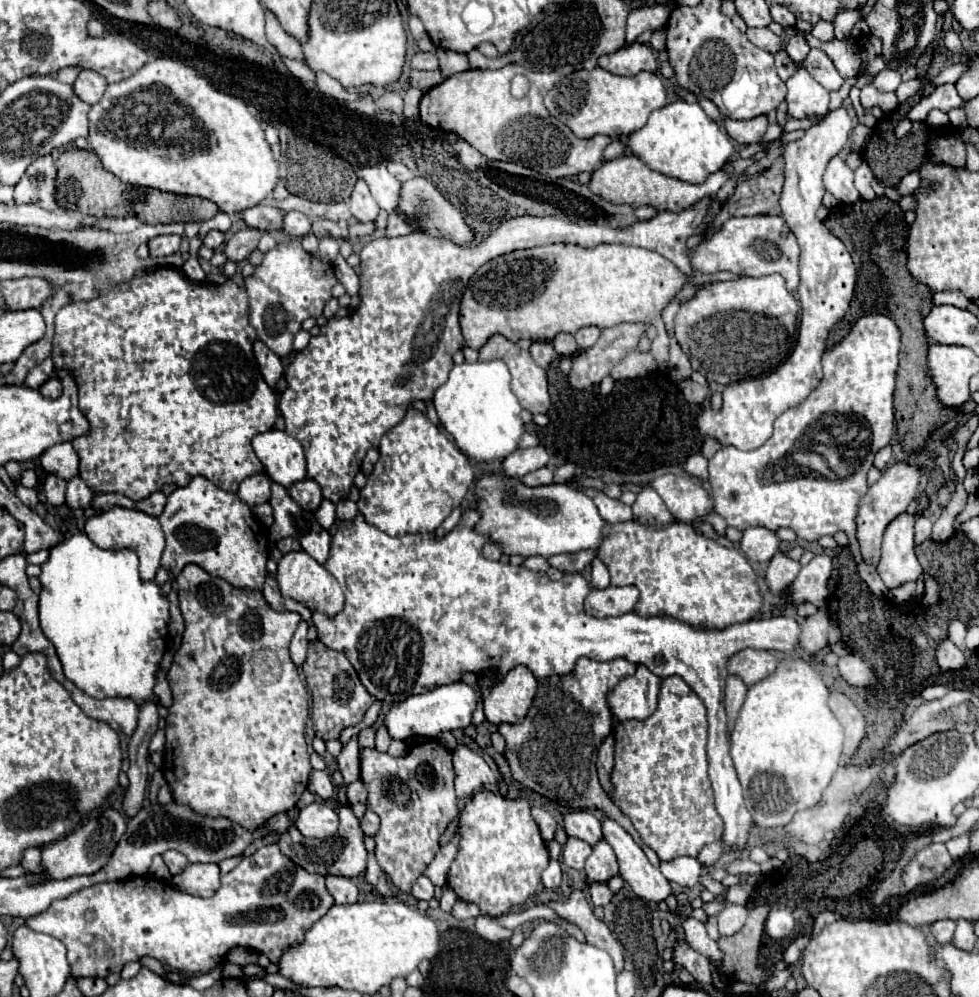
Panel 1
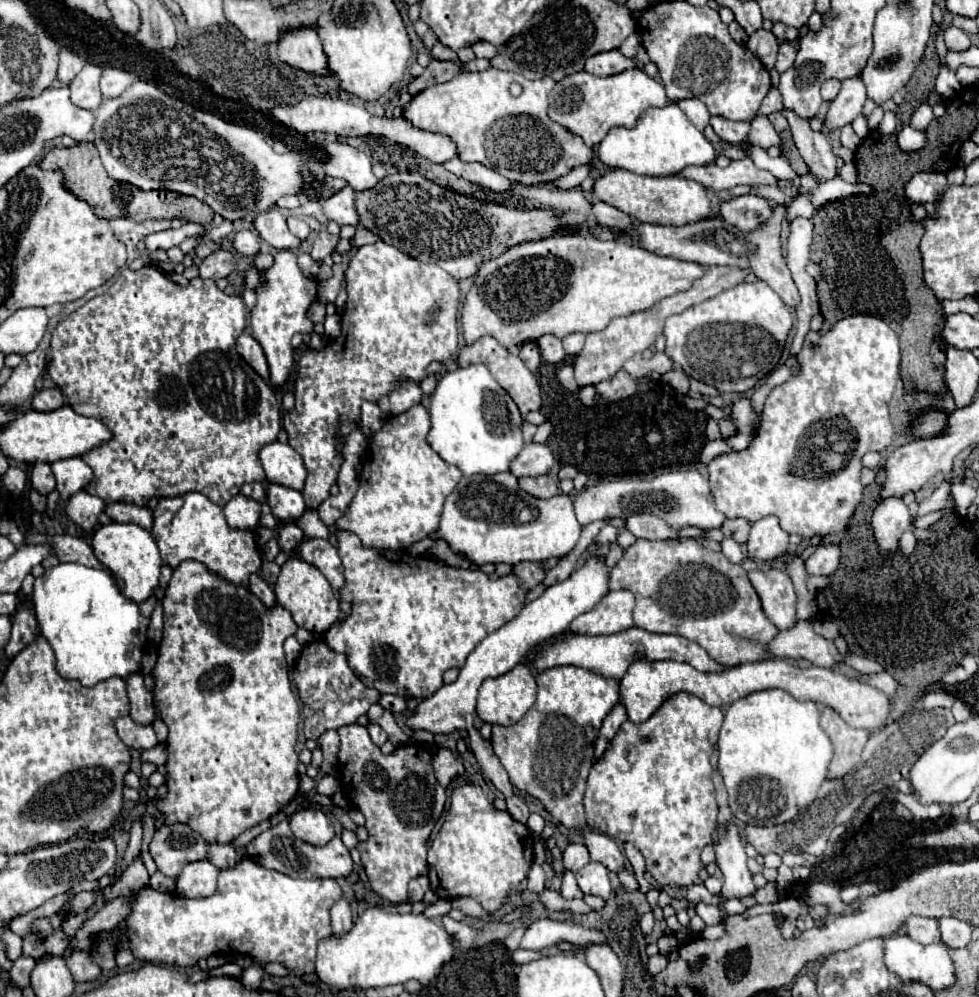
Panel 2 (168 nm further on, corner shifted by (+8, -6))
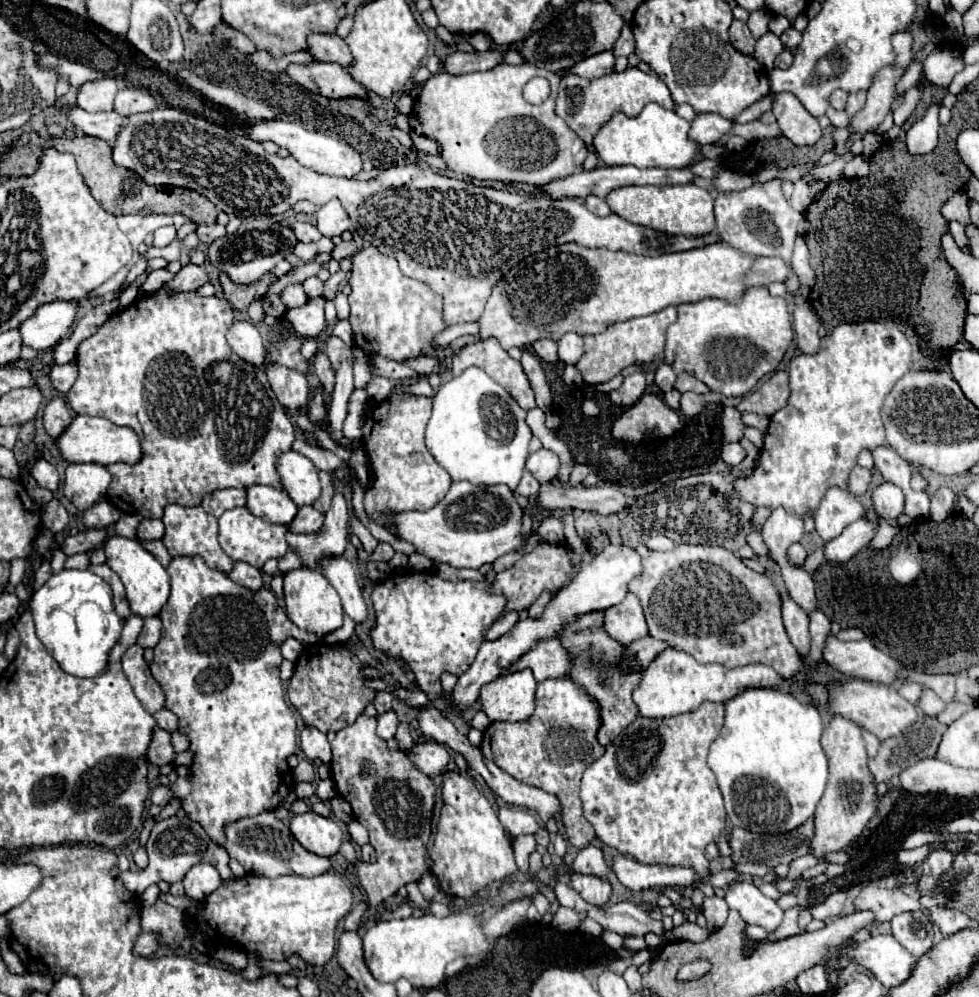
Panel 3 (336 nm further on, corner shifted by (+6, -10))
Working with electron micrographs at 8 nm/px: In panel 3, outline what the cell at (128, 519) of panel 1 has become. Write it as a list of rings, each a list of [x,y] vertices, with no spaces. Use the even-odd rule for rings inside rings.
[[[112,536],[104,542],[104,554],[108,558],[106,564],[120,576],[120,580],[126,588],[126,598],[128,598],[130,610],[142,618],[156,616],[160,612],[160,608],[166,604],[168,594],[170,594],[170,576],[168,576],[166,568],[136,538]]]

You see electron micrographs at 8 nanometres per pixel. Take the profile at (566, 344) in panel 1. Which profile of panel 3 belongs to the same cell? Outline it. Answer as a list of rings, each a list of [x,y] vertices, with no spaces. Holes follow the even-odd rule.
[[[536,340],[532,344],[532,350],[548,364],[554,364],[558,362],[558,348],[556,348],[556,342],[554,340]]]

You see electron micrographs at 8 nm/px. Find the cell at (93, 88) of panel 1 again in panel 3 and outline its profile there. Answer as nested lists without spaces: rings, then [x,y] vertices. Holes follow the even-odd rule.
[[[100,76],[96,80],[88,80],[78,88],[78,106],[86,112],[108,112],[112,110],[116,94],[116,82],[112,78]]]

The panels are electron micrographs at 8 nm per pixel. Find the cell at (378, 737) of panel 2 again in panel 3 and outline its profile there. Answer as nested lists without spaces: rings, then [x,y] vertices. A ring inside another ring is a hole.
[[[386,712],[386,714],[378,716],[376,720],[378,720],[376,734],[378,734],[382,740],[390,740],[390,738],[394,738],[396,728],[398,728],[398,718],[396,718],[396,714],[394,714],[394,712]]]

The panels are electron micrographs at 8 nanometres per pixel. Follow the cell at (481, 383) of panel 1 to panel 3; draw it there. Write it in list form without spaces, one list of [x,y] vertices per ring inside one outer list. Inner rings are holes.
[[[472,366],[472,368],[464,370],[464,372],[460,372],[458,376],[454,376],[454,372],[452,372],[452,374],[453,378],[450,378],[448,382],[444,382],[444,384],[440,386],[440,390],[436,392],[436,396],[434,396],[432,418],[430,418],[428,426],[426,426],[426,446],[428,446],[428,450],[432,452],[432,456],[436,458],[436,462],[452,476],[452,480],[468,480],[468,482],[472,482],[472,484],[484,484],[484,486],[506,484],[506,486],[510,486],[510,490],[514,490],[514,488],[518,486],[520,478],[522,478],[524,462],[526,462],[526,458],[528,458],[528,442],[530,442],[530,438],[532,438],[532,432],[530,432],[528,424],[526,424],[526,410],[522,410],[522,408],[516,404],[516,400],[514,400],[500,384],[496,384],[482,368]]]

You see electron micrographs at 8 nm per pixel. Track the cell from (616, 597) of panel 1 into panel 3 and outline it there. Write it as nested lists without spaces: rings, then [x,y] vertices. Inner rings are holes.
[[[628,594],[620,604],[604,610],[604,630],[624,646],[648,636],[646,620],[636,594]]]

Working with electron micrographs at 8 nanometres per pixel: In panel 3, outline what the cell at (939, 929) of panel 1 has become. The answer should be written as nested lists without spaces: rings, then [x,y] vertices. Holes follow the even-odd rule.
[[[904,912],[892,918],[894,938],[914,956],[922,956],[932,948],[932,924],[922,912]]]

